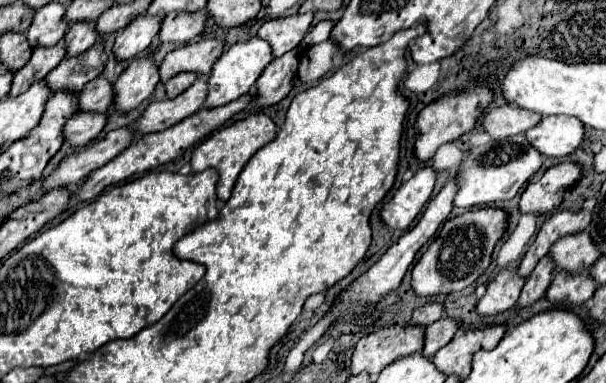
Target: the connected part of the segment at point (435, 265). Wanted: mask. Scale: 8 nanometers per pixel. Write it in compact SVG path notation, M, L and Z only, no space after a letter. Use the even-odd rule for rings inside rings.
M477 208L451 218L443 224L437 238L429 244L427 252L413 266L411 286L417 296L435 298L441 294L447 296L451 292L461 292L469 284L473 284L489 266L491 252L507 228L507 214L497 208Z

